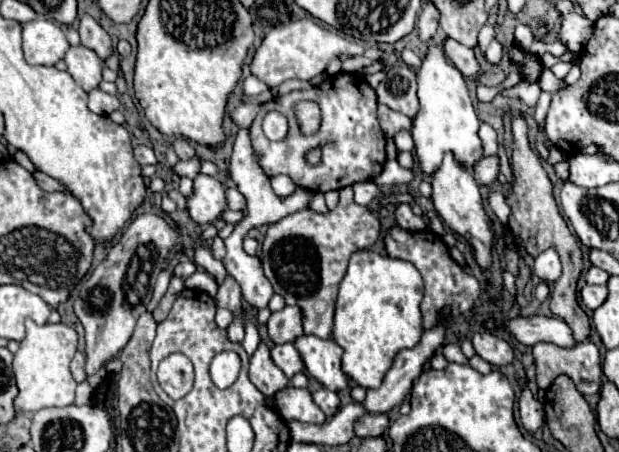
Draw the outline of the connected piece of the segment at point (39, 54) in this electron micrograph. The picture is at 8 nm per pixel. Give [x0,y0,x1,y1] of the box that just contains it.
[24,19,70,65]

